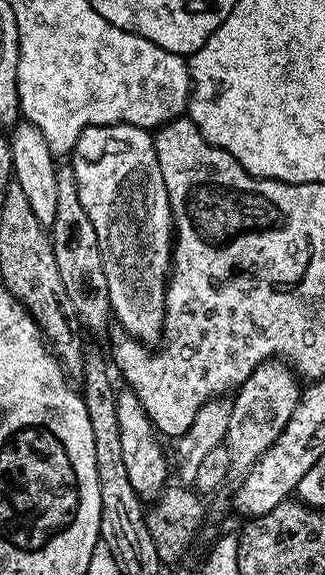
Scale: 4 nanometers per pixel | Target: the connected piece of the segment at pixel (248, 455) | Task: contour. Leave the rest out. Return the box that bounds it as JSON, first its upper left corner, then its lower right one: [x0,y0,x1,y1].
[224,359,300,477]

